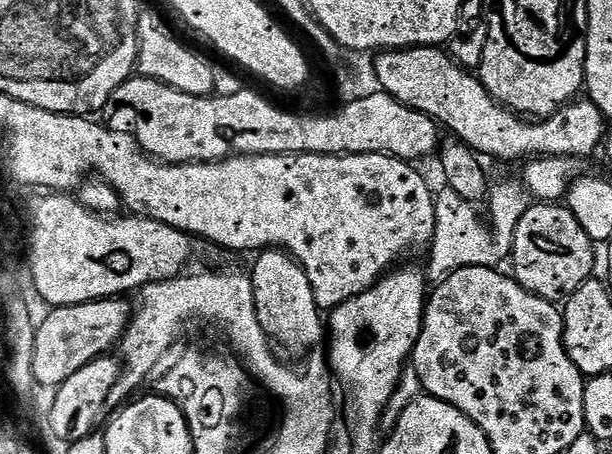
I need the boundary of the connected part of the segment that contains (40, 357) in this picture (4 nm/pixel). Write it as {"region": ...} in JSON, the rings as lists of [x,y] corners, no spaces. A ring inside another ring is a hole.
{"region":[[[123,297],[94,299],[92,303],[69,305],[48,310],[47,316],[35,329],[32,372],[40,388],[54,389],[61,386],[81,365],[106,355],[120,342],[131,323],[133,307]]]}

